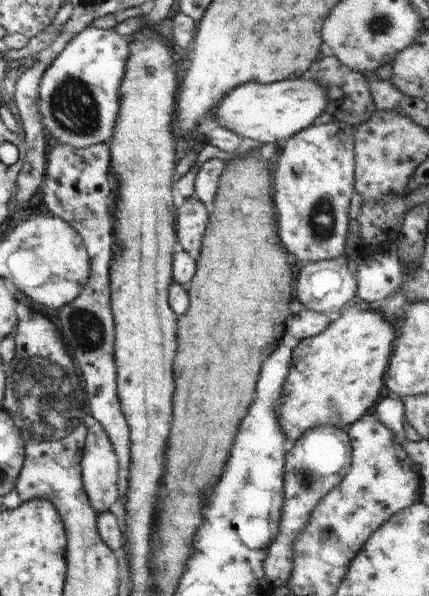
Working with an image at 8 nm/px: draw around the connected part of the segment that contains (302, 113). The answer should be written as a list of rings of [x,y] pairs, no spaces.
[[[289,79],[268,85],[258,82],[248,82],[229,91],[224,99],[221,99],[217,110],[213,113],[213,125],[219,125],[240,137],[246,137],[265,144],[280,145],[288,141],[293,135],[308,129],[314,125],[314,120],[328,107],[327,91],[312,79]]]

